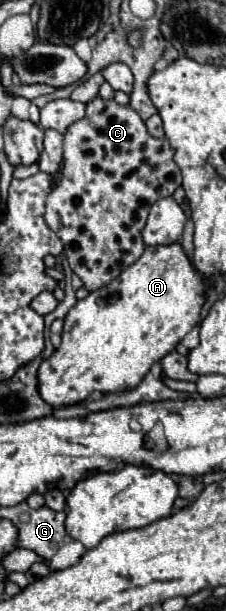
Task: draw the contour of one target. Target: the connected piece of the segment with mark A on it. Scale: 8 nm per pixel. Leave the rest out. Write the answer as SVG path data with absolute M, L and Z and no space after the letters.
M181 244L149 246L149 248L145 248L145 252L141 254L141 258L139 258L135 264L131 264L125 272L121 272L119 278L115 278L109 286L91 292L85 300L79 300L79 302L67 312L67 316L65 316L65 320L63 320L61 346L59 346L49 358L45 358L45 360L41 362L39 372L37 372L37 388L39 388L39 392L41 392L41 398L43 398L51 408L59 410L59 408L67 408L67 406L75 406L75 404L79 404L79 402L85 402L93 392L109 394L109 392L125 392L125 390L135 388L135 386L143 380L143 376L151 370L151 366L157 364L157 362L161 360L161 356L167 356L167 354L183 340L183 336L199 322L199 312L201 312L203 302L205 302L205 290L207 290L205 282L207 282L207 280L193 268L193 264L189 262L189 258L185 256Z

